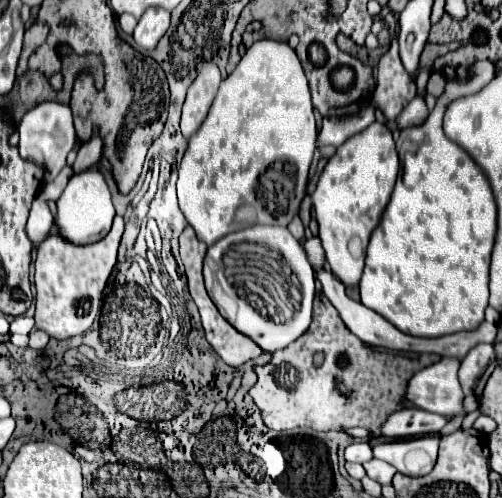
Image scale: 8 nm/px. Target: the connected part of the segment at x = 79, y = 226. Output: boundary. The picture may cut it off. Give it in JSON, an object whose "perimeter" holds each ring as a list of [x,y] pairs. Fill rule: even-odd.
{"perimeter":[[[87,169],[83,173],[75,173],[61,199],[57,201],[57,225],[61,235],[65,235],[65,239],[83,245],[83,243],[95,243],[99,239],[103,239],[109,229],[111,229],[111,221],[115,217],[115,209],[111,203],[111,193],[109,187],[101,175],[99,169]]]}

